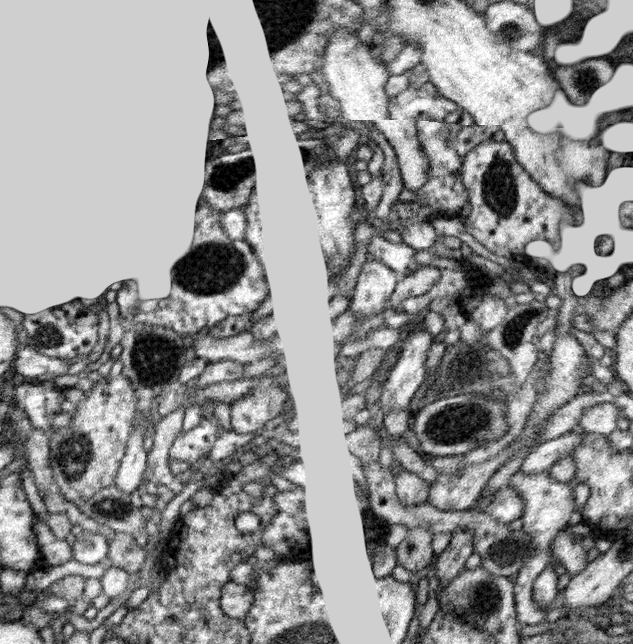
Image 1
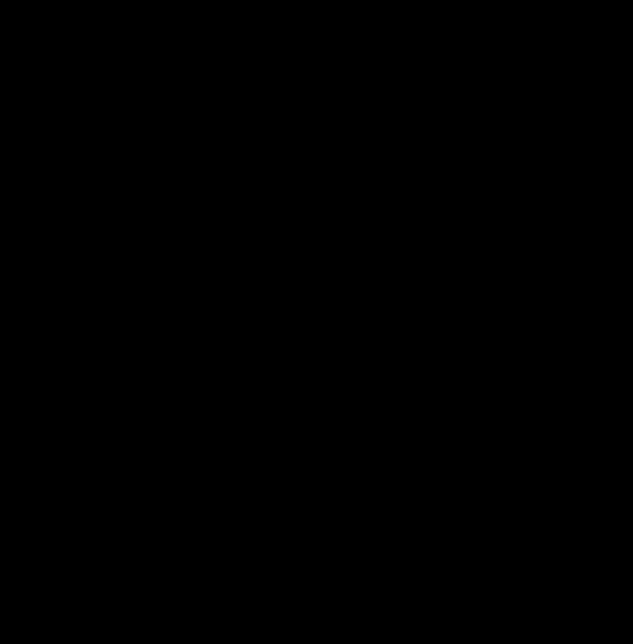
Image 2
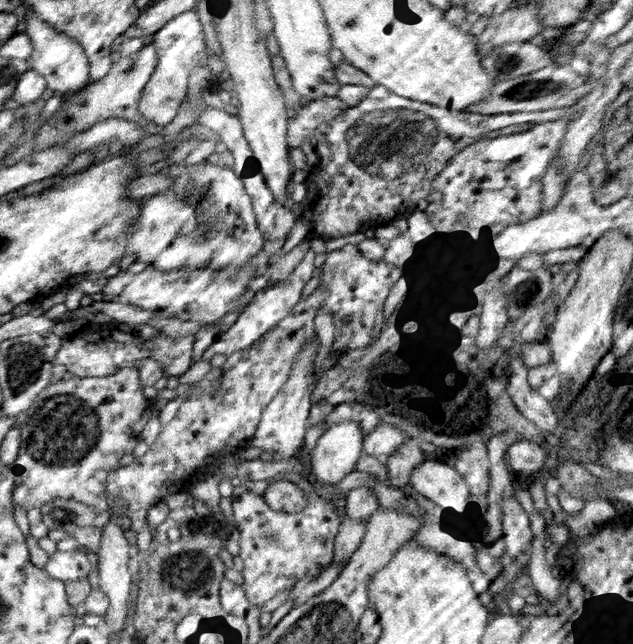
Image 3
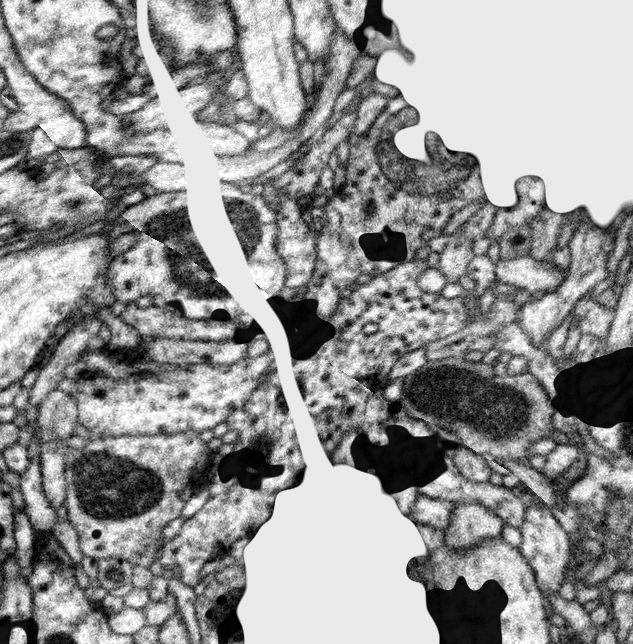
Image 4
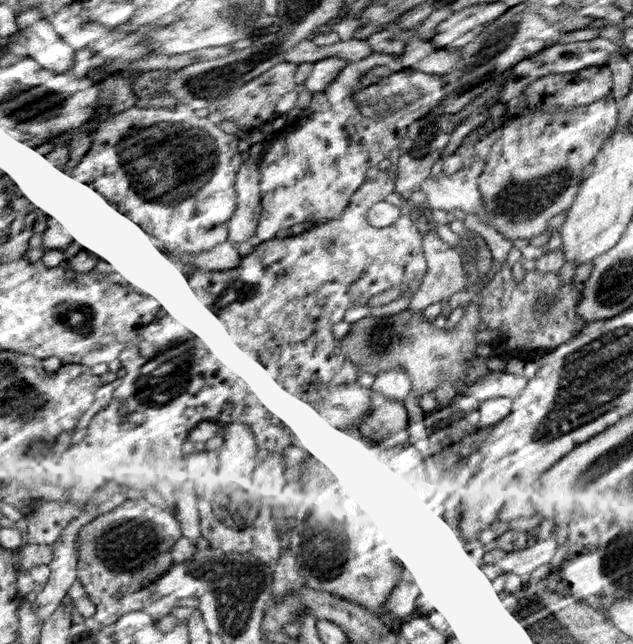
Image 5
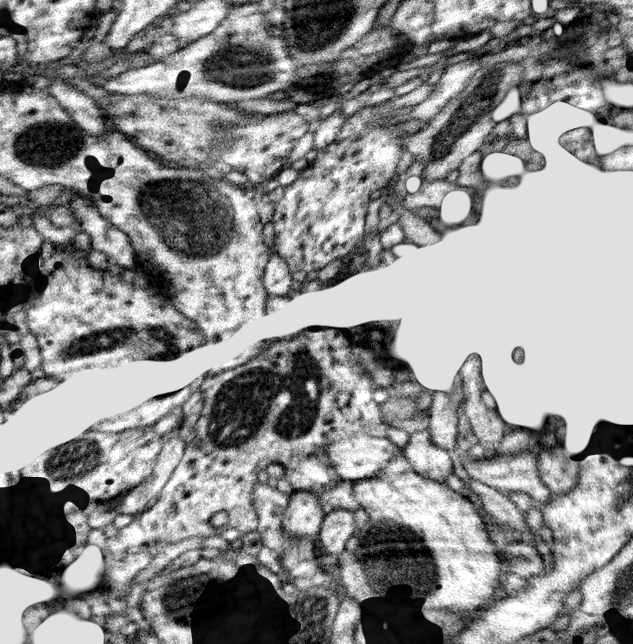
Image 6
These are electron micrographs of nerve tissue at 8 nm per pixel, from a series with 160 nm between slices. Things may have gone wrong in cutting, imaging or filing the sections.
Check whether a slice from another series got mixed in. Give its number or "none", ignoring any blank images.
none

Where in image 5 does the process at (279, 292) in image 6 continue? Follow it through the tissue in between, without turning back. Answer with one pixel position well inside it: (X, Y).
(242, 228)

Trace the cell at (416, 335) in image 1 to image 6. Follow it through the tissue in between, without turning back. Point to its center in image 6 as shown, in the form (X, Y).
(338, 526)

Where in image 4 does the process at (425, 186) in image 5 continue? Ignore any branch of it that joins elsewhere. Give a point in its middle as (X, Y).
(533, 276)

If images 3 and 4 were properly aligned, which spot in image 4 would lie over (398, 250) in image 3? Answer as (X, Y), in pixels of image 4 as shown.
(448, 280)

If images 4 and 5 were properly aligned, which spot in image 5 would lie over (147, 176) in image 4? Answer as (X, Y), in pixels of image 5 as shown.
(135, 89)

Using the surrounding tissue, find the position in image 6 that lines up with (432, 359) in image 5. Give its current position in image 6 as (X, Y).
(475, 425)

